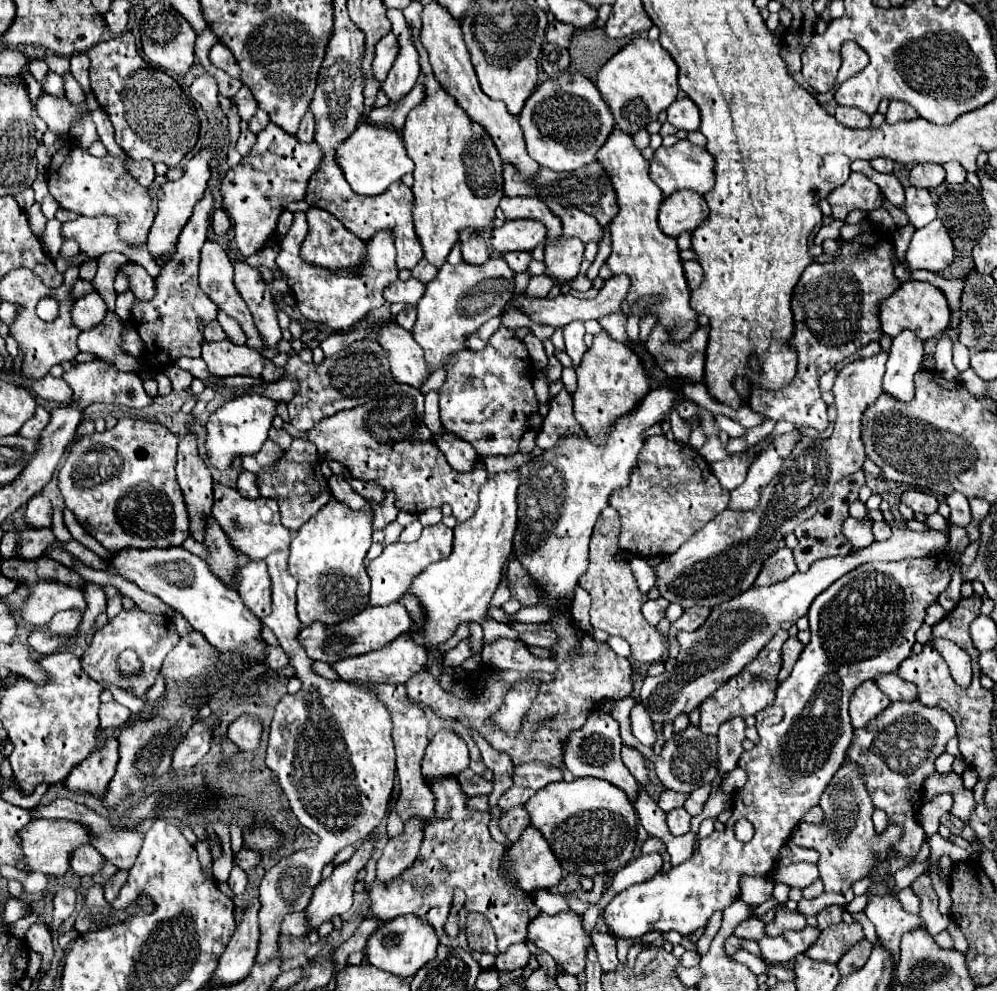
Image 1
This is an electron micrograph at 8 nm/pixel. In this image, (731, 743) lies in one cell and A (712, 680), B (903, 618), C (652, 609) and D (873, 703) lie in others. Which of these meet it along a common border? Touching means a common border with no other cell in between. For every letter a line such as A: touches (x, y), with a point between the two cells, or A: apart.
A: apart
B: touches (738, 758)
C: apart
D: apart

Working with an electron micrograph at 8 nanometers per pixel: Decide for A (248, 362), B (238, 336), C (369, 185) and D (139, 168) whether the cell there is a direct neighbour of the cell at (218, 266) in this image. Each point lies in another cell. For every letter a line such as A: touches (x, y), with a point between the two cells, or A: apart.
A: touches (252, 348)
B: touches (238, 323)
C: apart
D: apart

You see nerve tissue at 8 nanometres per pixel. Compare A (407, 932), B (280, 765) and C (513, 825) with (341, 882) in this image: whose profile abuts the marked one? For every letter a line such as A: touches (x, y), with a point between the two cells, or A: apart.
A: apart
B: touches (311, 895)
C: apart

